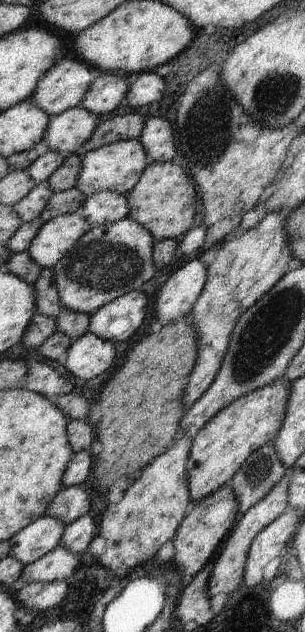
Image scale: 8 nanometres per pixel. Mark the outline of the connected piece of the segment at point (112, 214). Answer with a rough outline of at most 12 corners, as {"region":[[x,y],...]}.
{"region":[[99,191],[78,213],[91,225],[128,216],[126,195]]}

